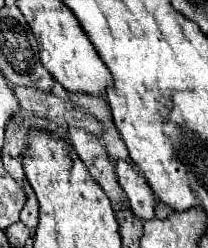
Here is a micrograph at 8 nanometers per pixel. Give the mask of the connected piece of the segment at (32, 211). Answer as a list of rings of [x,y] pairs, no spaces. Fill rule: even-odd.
[[[23,182],[23,186],[25,186],[25,192],[27,192],[27,204],[21,210],[21,222],[27,228],[35,230],[37,228],[37,218],[39,218],[39,204],[37,204],[37,198],[33,194],[33,188],[27,182]]]

